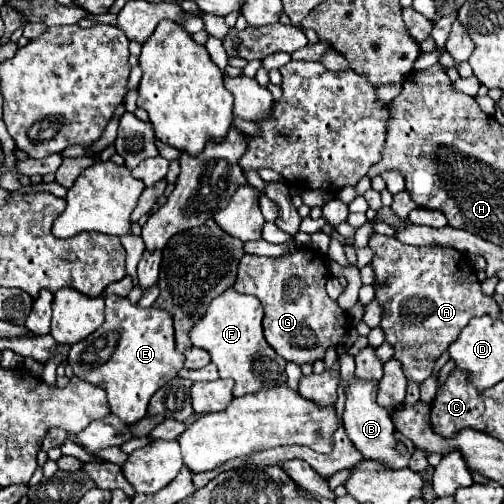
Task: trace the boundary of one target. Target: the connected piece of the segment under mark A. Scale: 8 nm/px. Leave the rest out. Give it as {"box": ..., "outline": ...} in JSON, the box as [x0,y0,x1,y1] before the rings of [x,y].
{"box":[368,234,500,382],"outline":[[[374,234],[368,244],[376,256],[372,260],[372,268],[376,272],[376,298],[384,310],[380,326],[386,332],[386,342],[394,346],[394,358],[402,362],[404,376],[414,382],[424,382],[434,368],[438,356],[458,338],[458,332],[468,324],[474,316],[490,314],[500,318],[500,308],[492,296],[484,296],[480,290],[480,280],[476,278],[470,260],[454,250],[454,248],[438,248],[438,246],[406,246],[396,238],[388,238],[384,234]]]}

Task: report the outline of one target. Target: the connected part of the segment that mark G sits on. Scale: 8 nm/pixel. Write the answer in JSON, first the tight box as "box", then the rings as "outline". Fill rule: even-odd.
{"box":[234,248,350,364],"outline":[[[296,248],[294,252],[288,252],[280,258],[268,258],[268,256],[254,256],[244,254],[238,264],[238,276],[234,282],[234,290],[242,294],[254,294],[262,306],[264,306],[264,336],[268,344],[288,362],[296,364],[314,364],[316,360],[324,358],[324,352],[328,346],[336,346],[338,340],[348,332],[350,322],[346,312],[338,306],[336,300],[330,300],[326,294],[326,282],[328,282],[328,266],[322,252],[312,248]]]}

